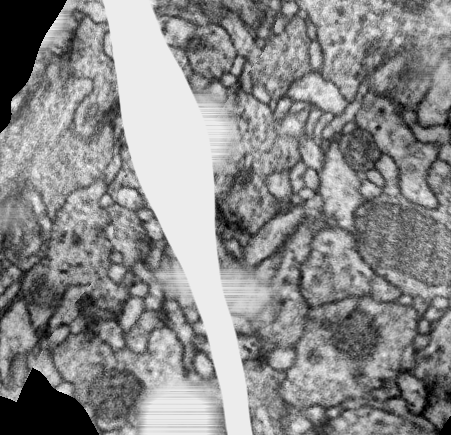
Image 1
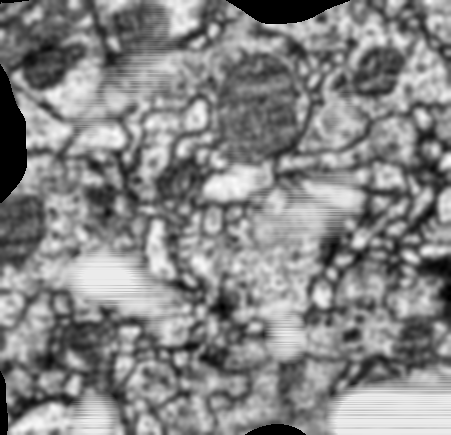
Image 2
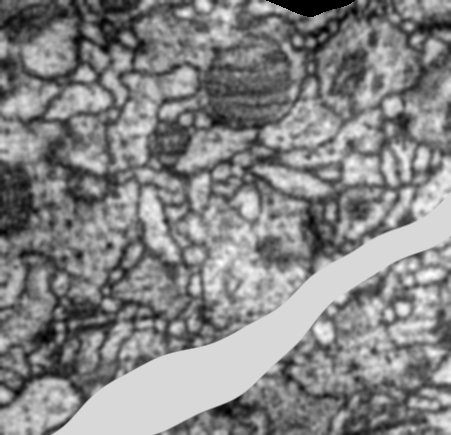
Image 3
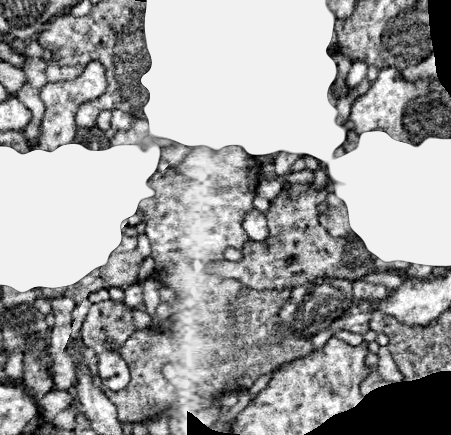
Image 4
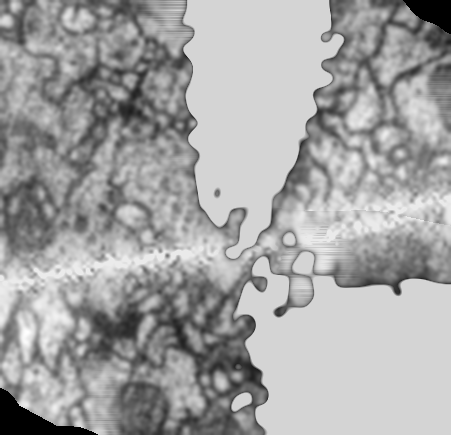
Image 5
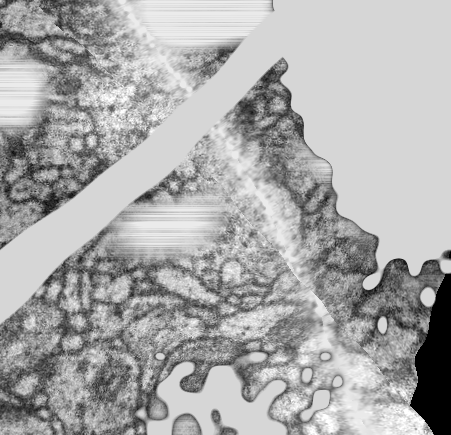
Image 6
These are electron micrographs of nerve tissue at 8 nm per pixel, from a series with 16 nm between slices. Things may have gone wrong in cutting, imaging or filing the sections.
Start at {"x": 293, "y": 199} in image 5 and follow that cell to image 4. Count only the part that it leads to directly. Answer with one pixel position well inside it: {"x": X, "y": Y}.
{"x": 121, "y": 121}

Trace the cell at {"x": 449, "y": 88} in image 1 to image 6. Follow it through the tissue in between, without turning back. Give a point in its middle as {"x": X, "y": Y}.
{"x": 366, "y": 368}

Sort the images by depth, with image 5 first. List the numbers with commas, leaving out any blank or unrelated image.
5, 2, 4, 1, 3, 6

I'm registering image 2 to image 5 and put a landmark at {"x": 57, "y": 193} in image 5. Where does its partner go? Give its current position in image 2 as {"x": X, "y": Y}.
{"x": 336, "y": 369}

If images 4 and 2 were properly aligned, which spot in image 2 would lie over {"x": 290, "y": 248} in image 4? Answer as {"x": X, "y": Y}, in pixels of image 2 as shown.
{"x": 352, "y": 323}

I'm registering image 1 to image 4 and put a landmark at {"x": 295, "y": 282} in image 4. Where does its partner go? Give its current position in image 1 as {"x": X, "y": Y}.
{"x": 55, "y": 229}

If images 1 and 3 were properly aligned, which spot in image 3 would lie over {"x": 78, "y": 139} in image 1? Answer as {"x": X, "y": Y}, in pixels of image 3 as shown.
{"x": 268, "y": 423}

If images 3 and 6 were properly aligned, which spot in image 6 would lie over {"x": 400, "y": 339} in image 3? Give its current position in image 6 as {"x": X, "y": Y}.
{"x": 83, "y": 114}

